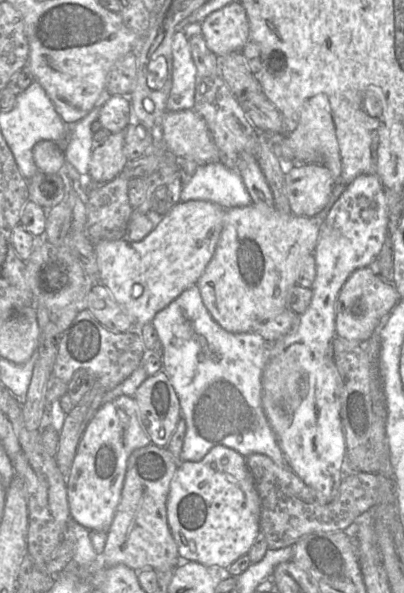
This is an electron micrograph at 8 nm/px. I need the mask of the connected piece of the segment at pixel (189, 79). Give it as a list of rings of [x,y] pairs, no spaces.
[[[190,23],[182,31],[176,31],[172,43],[172,86],[167,100],[167,111],[193,109],[197,70],[194,64],[188,38],[202,35],[201,23]]]

